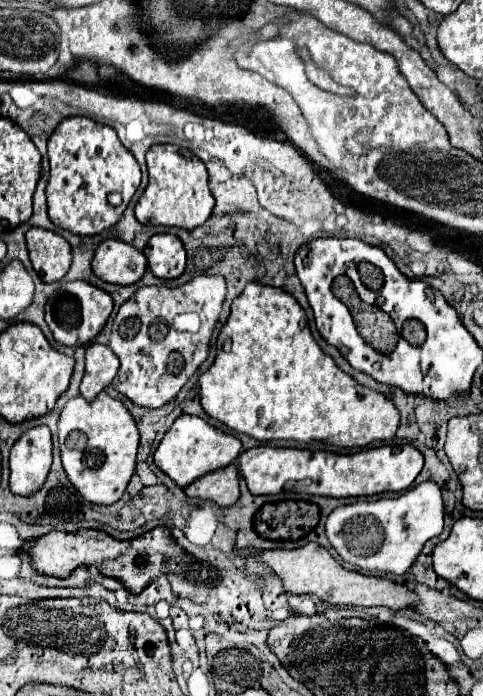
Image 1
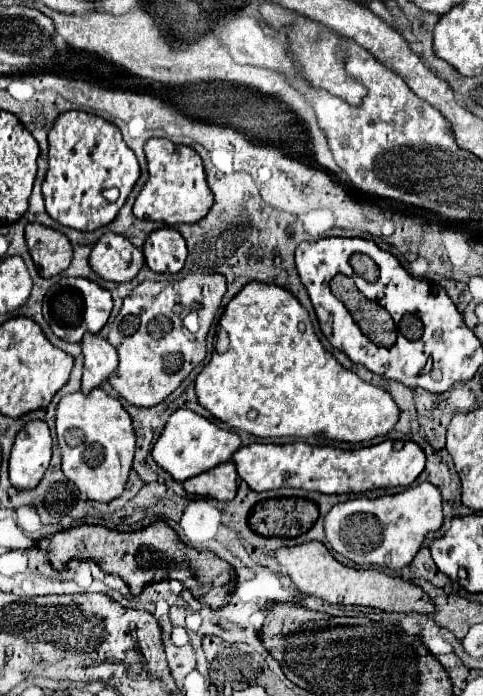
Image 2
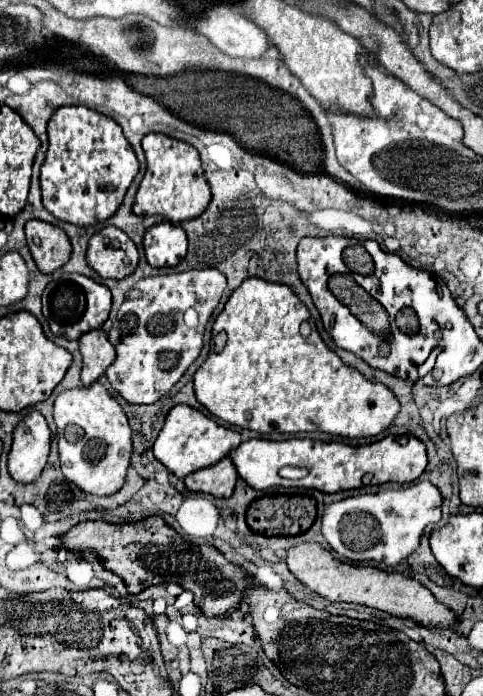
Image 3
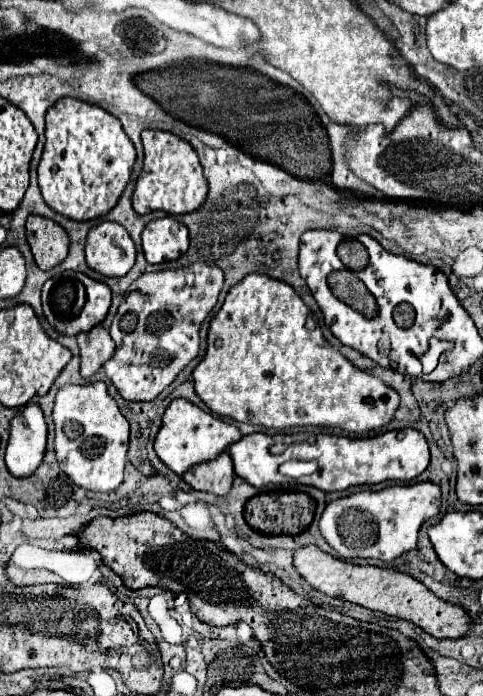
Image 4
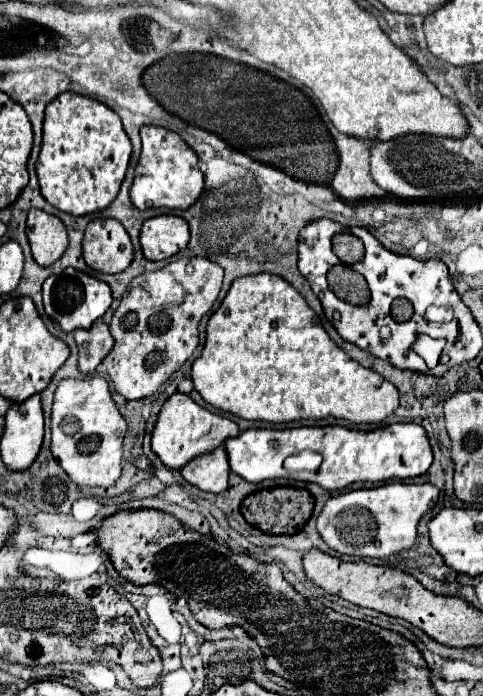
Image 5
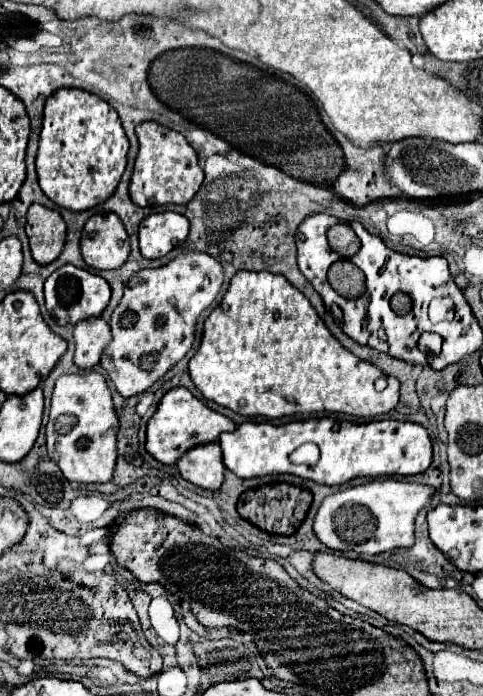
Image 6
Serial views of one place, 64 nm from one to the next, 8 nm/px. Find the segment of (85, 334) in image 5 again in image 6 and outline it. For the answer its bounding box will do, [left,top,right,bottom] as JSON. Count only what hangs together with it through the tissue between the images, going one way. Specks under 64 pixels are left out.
[74,316,112,370]

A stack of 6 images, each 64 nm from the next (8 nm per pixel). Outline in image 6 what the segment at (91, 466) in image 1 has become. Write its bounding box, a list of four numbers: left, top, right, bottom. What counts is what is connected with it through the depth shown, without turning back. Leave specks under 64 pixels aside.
[46,372,118,484]

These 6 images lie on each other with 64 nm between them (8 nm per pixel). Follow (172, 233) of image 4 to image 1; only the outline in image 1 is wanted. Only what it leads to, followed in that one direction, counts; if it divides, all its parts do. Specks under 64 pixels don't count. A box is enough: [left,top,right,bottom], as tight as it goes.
[142,234,186,280]

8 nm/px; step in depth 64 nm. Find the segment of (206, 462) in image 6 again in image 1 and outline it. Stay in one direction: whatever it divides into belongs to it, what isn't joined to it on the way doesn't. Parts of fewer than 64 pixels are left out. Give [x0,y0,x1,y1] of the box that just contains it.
[184,464,240,508]

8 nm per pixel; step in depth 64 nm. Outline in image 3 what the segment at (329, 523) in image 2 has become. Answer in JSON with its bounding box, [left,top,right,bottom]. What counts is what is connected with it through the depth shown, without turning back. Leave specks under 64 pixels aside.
[322,480,442,566]

